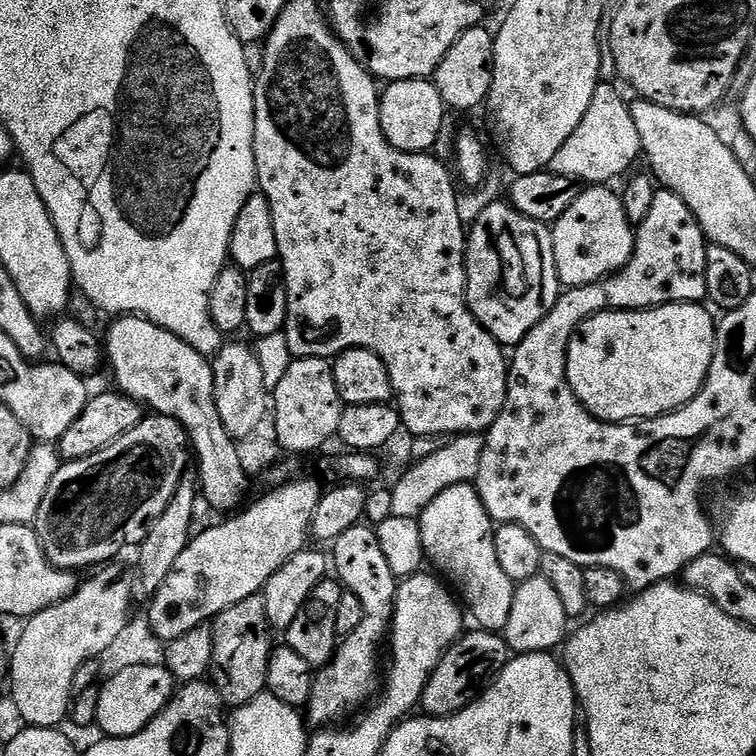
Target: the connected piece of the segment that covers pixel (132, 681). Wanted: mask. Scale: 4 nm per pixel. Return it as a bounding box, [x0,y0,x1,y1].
[95,664,178,738]

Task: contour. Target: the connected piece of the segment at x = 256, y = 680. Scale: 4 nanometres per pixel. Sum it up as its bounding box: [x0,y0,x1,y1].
[208,595,274,709]

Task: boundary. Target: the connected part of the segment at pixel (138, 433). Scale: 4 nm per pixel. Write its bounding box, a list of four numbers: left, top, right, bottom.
[34,415,190,570]

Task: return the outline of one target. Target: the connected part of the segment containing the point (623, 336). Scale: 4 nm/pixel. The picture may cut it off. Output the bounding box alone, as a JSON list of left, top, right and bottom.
[568,303,717,424]

